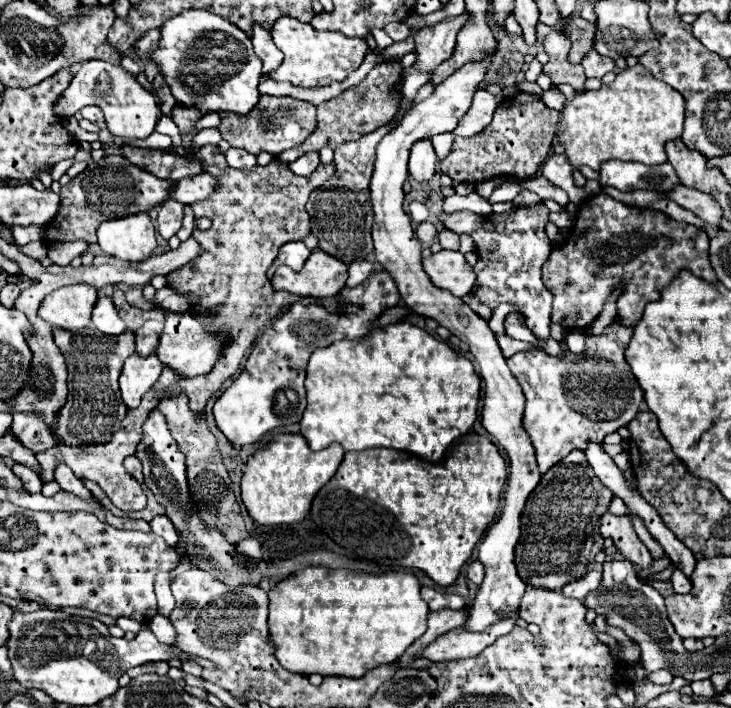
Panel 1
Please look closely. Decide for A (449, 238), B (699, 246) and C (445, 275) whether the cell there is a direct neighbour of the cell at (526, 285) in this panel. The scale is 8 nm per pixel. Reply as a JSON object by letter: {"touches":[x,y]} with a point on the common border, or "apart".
{"A":{"touches":[452,231]},"B":{"touches":[546,287]},"C":{"touches":[475,279]}}

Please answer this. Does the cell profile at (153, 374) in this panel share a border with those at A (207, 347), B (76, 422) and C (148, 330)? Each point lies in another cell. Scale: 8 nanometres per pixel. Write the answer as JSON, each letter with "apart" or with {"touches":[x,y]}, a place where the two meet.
{"A":{"touches":[158,359]},"B":{"touches":[118,382]},"C":{"touches":[143,356]}}

